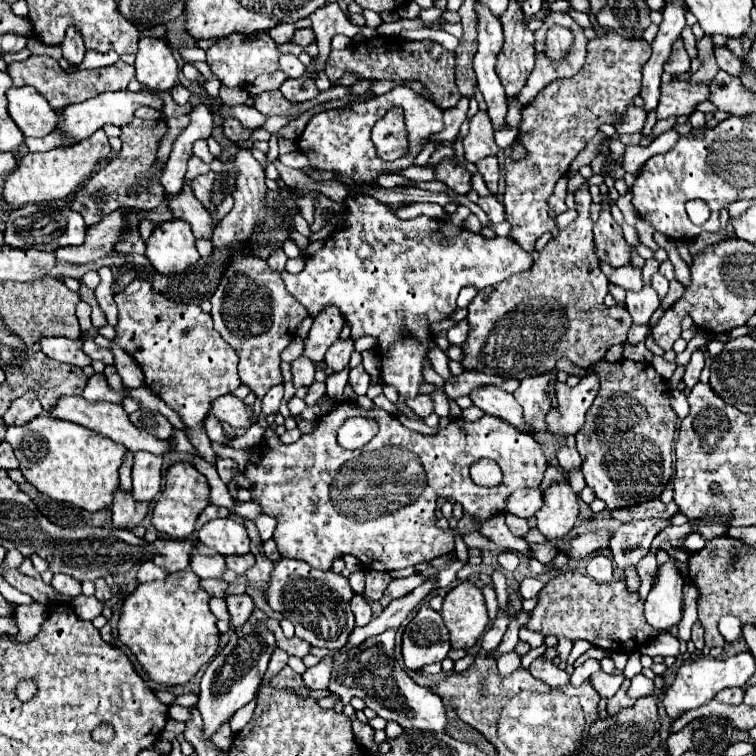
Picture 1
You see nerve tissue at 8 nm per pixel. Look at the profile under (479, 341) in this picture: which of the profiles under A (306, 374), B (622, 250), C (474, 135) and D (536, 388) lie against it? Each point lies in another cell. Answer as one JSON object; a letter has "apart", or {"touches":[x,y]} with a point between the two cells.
{"A":"apart","B":{"touches":[593,244]},"C":"apart","D":{"touches":[535,376]}}

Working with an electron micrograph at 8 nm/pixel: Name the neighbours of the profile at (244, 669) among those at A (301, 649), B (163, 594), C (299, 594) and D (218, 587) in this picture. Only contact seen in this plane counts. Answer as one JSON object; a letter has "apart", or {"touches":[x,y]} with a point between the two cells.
{"A":{"touches":[269,631]},"B":{"touches":[215,654]},"C":"apart","D":"apart"}

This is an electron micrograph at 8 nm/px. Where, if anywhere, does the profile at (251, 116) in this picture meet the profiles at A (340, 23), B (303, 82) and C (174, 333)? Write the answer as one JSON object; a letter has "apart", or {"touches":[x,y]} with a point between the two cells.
{"A":"apart","B":"apart","C":"apart"}

